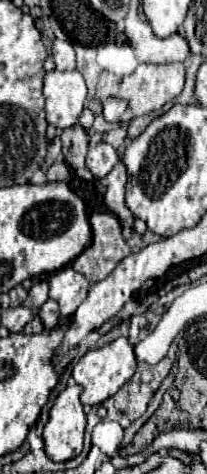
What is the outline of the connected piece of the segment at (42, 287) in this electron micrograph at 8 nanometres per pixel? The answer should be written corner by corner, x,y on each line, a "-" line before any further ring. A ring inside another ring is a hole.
36,281
36,283
32,285
32,289
30,289
30,297
34,299
36,307
44,305
46,299
48,299
48,283
46,283
46,281

